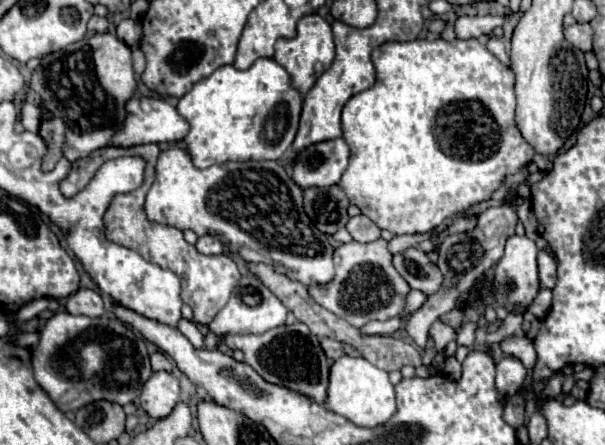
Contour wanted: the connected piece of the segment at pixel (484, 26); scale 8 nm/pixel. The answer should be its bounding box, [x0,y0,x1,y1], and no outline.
[454,16,504,38]

